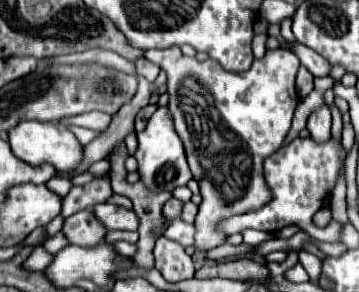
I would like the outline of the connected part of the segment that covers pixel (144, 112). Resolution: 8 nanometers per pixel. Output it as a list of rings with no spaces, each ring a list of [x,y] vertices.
[[[144,106],[144,108],[136,114],[136,132],[142,132],[142,130],[146,128],[146,122],[148,122],[148,118],[154,114],[154,110],[156,110],[156,106]]]

